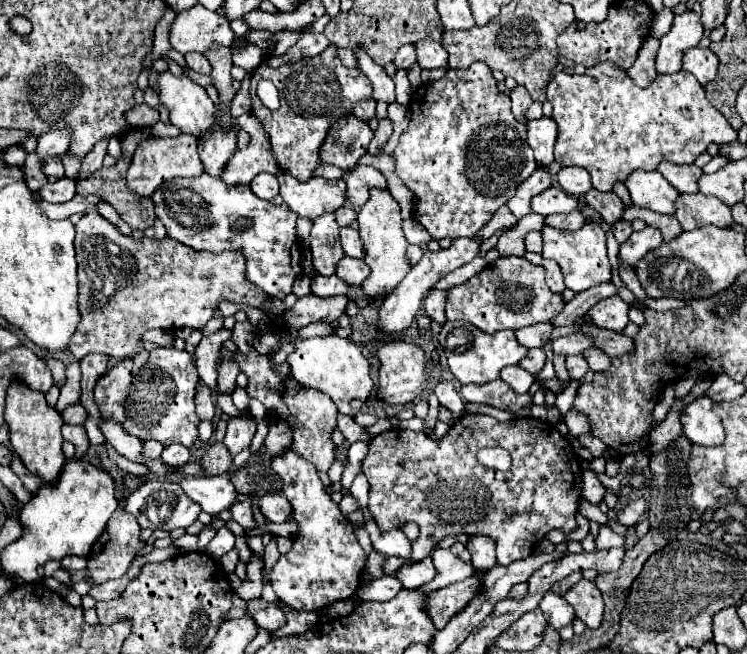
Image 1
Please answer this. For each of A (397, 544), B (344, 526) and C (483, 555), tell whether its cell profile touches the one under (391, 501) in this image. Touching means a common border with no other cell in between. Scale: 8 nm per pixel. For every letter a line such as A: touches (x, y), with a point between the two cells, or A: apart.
A: touches (375, 521)
B: apart
C: touches (494, 543)

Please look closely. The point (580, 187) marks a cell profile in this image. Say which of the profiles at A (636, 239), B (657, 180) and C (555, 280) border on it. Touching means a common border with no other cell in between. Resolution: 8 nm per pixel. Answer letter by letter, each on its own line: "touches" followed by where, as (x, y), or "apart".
A: apart
B: apart
C: apart

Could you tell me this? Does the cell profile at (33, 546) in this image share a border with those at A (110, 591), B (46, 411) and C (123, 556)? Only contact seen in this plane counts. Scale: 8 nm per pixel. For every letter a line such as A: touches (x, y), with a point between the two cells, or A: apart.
A: apart
B: touches (57, 475)
C: touches (103, 529)

